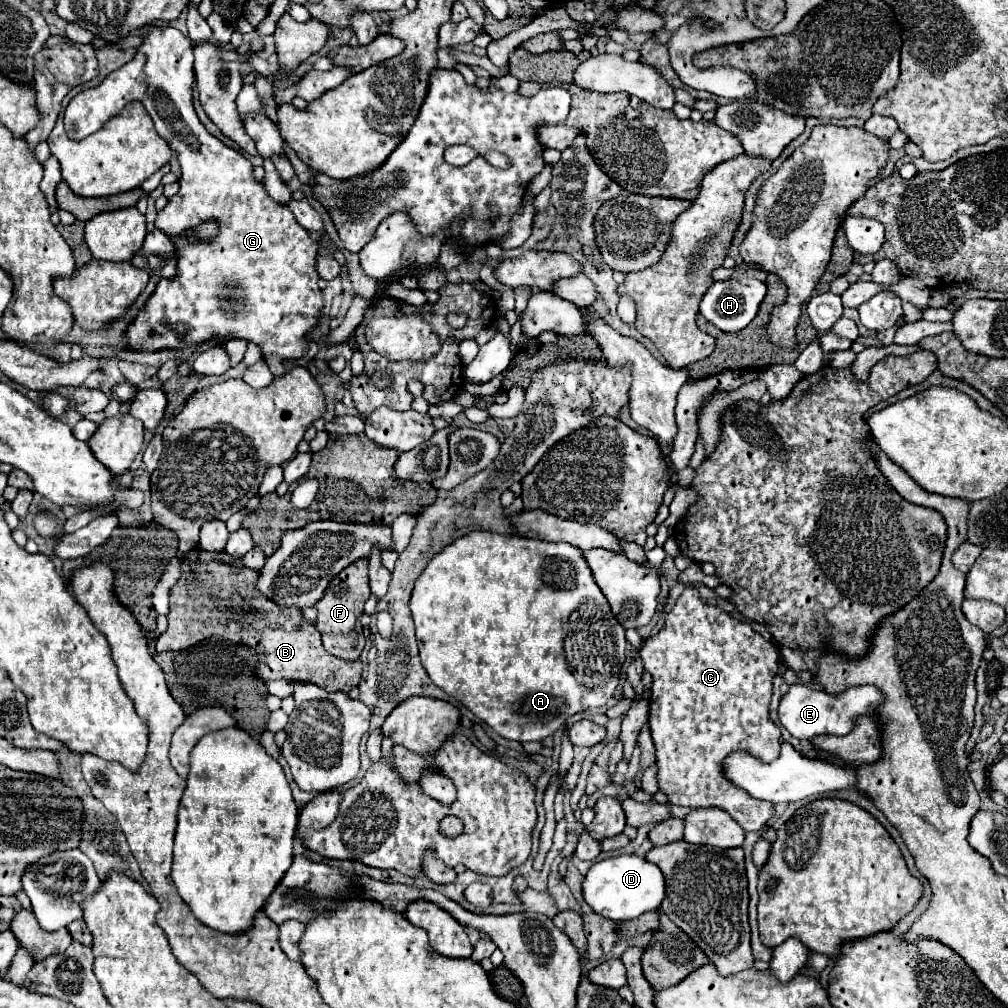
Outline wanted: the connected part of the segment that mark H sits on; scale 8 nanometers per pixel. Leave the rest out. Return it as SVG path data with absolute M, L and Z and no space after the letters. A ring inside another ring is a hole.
M744 276L742 278L728 278L724 282L714 282L708 288L708 294L704 294L704 298L700 302L700 314L708 322L718 326L722 332L738 332L746 324L752 322L764 296L766 296L766 284L764 282L760 282L756 278L744 278Z

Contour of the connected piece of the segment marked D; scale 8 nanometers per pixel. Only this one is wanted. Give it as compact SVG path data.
M620 854L594 862L584 878L584 900L604 918L624 922L660 908L664 900L664 876L660 868L636 854Z

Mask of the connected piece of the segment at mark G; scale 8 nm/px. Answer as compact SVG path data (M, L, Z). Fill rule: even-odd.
M148 26L148 32L142 36L142 44L138 46L136 56L128 64L112 72L102 84L88 88L70 100L64 114L66 134L72 140L82 140L102 130L104 124L120 114L129 102L140 100L152 116L158 134L170 144L174 152L178 152L178 160L182 166L180 192L172 196L170 202L158 212L156 228L164 230L170 236L180 236L188 228L198 226L202 220L208 218L216 218L220 224L220 232L210 244L188 244L176 238L178 274L176 278L162 278L158 282L144 310L128 328L126 346L140 352L152 352L160 348L182 348L182 342L184 346L190 346L192 342L212 340L214 336L220 340L244 338L246 342L254 342L262 348L272 374L278 376L278 360L300 358L306 354L304 334L316 324L322 310L322 296L318 286L320 276L316 272L318 244L310 240L308 232L296 222L296 218L284 204L274 202L266 194L262 182L258 182L252 174L252 164L240 152L228 148L224 142L208 134L208 130L202 126L192 106L192 64L192 40L188 36L172 26ZM150 328L158 330L152 340L146 338Z

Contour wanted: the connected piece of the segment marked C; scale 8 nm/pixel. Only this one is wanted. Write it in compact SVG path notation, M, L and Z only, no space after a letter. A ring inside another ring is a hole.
M686 586L684 592L680 594L678 602L674 604L674 608L668 612L666 616L666 622L662 626L662 630L652 636L652 638L646 638L642 650L640 650L640 658L642 658L642 664L644 664L644 670L648 670L652 674L652 700L650 700L650 732L652 732L652 740L654 740L654 746L656 746L656 766L658 766L658 772L656 772L656 780L658 780L658 786L660 790L668 796L668 802L670 804L676 804L676 806L688 806L688 808L710 808L710 806L718 806L722 810L726 810L732 818L736 818L736 822L746 830L764 830L768 826L768 820L774 818L776 814L776 806L772 802L764 802L764 800L756 800L752 798L746 790L734 786L726 774L724 774L724 758L730 754L730 752L754 752L754 756L760 758L760 762L772 762L778 758L780 754L780 730L778 726L770 720L770 712L768 712L768 706L770 706L770 696L772 696L772 678L776 676L778 672L778 650L774 644L766 642L756 630L752 630L752 626L748 622L742 622L738 618L734 618L732 614L720 610L718 606L710 606L706 602L702 602L700 598L700 592L696 586Z

